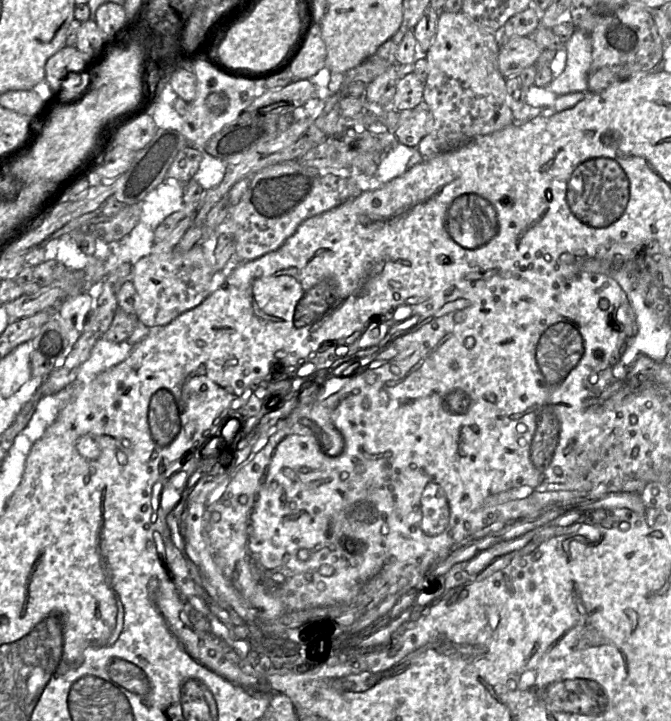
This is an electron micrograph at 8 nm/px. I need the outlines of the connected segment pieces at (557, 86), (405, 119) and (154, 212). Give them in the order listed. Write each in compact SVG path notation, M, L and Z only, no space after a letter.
M576 29L569 41L565 43L567 49L567 64L564 71L550 83L551 90L558 95L552 107L532 106L527 103L515 109L513 122L524 123L543 113L559 112L575 106L591 93L588 91L588 73L592 64L592 41L586 31Z
M419 105L409 111L400 111L400 124L395 135L401 144L417 147L433 128L433 114L425 106Z
M166 178L139 205L140 222L156 229L169 215L184 209L183 184Z

